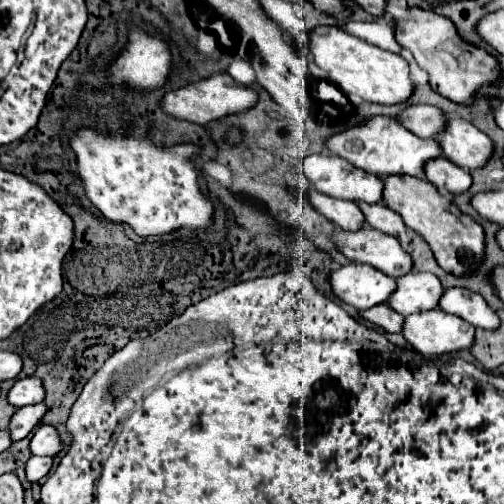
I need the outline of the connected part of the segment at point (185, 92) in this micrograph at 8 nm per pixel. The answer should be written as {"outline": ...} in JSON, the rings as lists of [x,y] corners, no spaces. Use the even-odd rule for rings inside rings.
{"outline":[[[214,74],[210,78],[186,84],[178,90],[170,90],[164,94],[164,98],[160,100],[160,108],[168,114],[174,116],[178,120],[188,120],[188,122],[196,122],[196,124],[206,124],[210,120],[222,118],[226,114],[234,114],[234,112],[242,112],[248,110],[250,106],[256,104],[256,92],[250,90],[244,84],[238,84],[230,74]]]}

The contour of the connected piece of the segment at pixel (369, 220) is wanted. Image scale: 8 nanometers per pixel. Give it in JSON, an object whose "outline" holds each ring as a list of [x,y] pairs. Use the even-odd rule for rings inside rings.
{"outline":[[[354,200],[354,204],[358,204],[358,208],[362,210],[366,224],[370,224],[376,230],[382,230],[384,234],[398,238],[402,246],[406,246],[410,242],[410,234],[408,234],[406,224],[388,206],[384,206],[384,204],[362,204],[362,200],[358,200],[358,202]]]}

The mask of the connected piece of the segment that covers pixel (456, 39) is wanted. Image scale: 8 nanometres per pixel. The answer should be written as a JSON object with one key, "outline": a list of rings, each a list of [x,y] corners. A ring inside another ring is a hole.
{"outline":[[[408,8],[408,18],[406,20],[396,20],[396,42],[410,50],[416,64],[428,72],[430,76],[430,86],[434,92],[438,92],[440,96],[446,96],[454,102],[460,104],[468,104],[478,88],[484,82],[492,82],[500,76],[498,70],[498,62],[494,56],[490,56],[488,52],[484,52],[482,48],[474,48],[468,46],[460,40],[460,36],[456,34],[456,28],[450,20],[446,20],[444,16],[438,16],[434,12],[426,12],[426,10],[418,10],[418,8]]]}

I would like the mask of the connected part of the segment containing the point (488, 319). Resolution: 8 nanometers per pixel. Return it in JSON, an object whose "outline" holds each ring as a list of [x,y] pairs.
{"outline":[[[456,286],[446,288],[442,302],[438,302],[438,308],[448,314],[460,316],[462,320],[466,320],[478,328],[494,330],[500,326],[496,312],[484,302],[484,298],[466,288],[456,288]]]}

